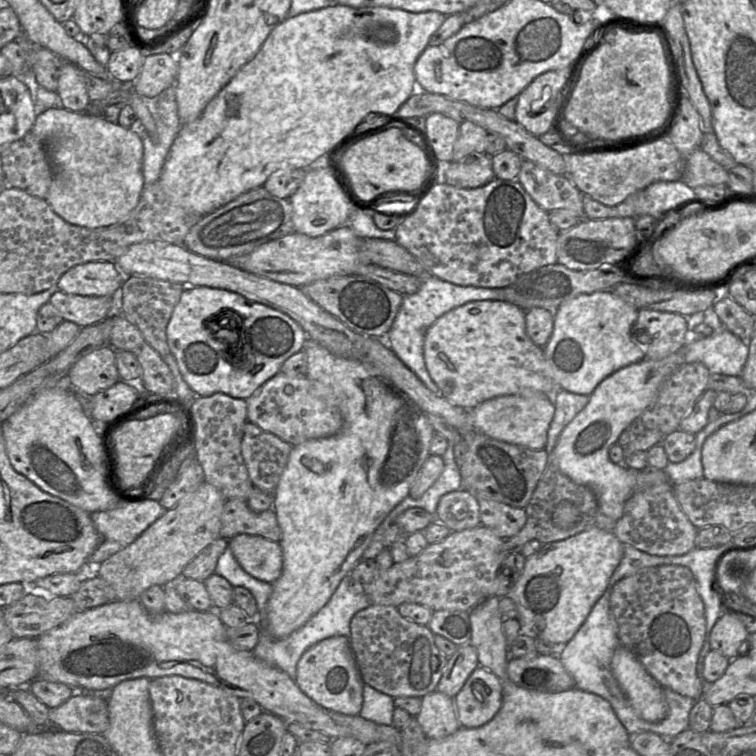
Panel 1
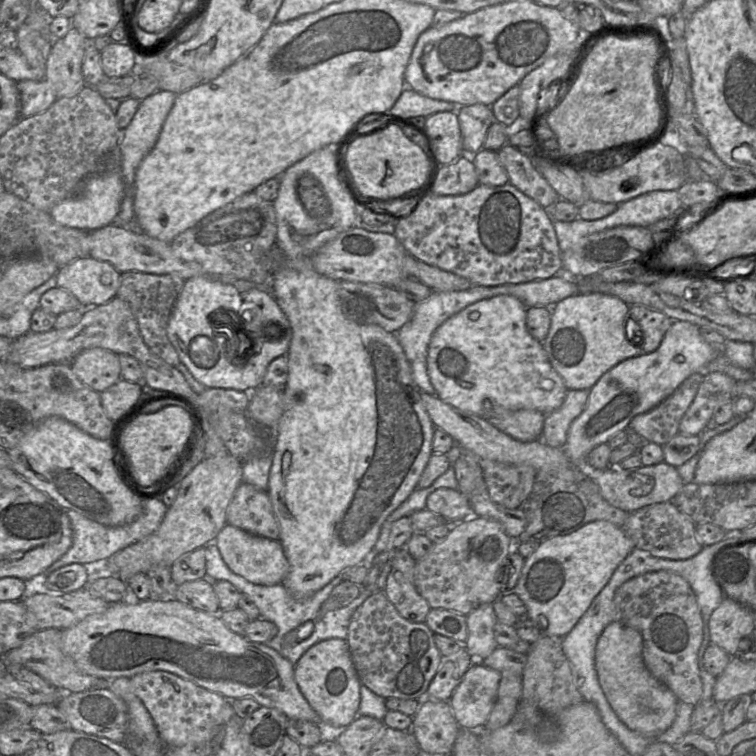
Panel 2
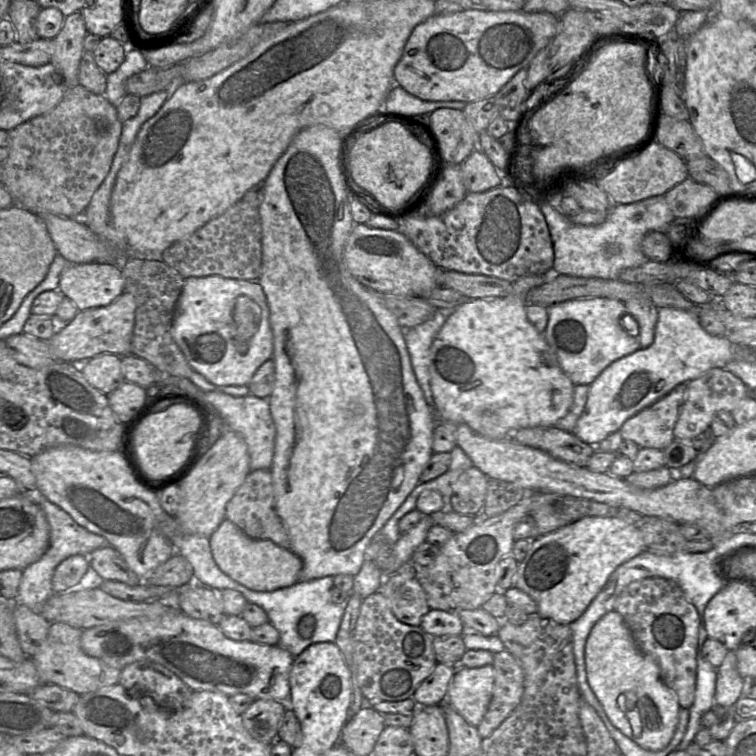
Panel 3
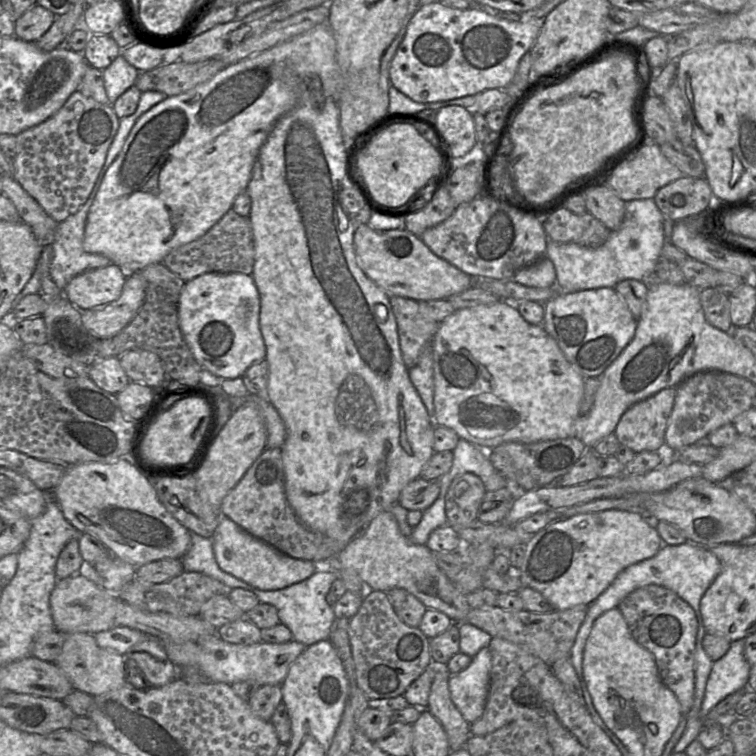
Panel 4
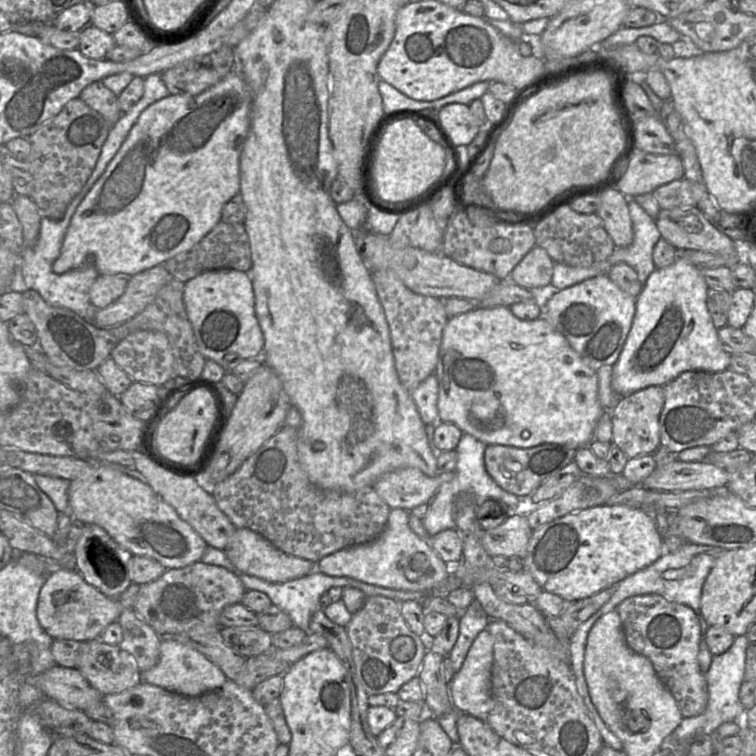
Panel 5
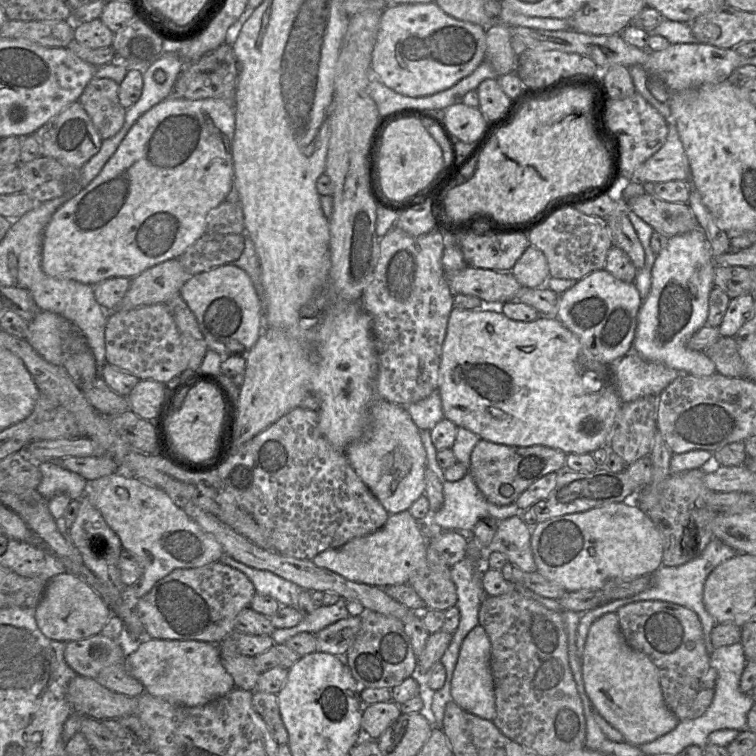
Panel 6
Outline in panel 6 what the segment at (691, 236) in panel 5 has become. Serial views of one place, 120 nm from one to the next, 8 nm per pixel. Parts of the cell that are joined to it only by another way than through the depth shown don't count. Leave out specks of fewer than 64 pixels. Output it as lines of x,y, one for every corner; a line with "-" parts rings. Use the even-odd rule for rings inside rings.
654,194
633,197
625,202
625,208
667,237
685,234
699,227
688,203
666,202

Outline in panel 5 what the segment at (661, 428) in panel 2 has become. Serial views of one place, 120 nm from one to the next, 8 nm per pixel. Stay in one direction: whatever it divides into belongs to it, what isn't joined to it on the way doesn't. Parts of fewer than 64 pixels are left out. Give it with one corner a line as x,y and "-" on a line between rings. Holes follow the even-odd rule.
648,386
621,397
611,411
612,443
629,458
653,455
660,445
660,413
664,405
663,386

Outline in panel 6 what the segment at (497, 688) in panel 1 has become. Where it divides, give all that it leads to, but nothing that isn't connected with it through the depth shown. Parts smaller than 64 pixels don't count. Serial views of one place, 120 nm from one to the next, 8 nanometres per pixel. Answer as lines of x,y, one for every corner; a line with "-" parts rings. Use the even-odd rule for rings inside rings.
478,624
464,638
451,680
452,700
463,710
480,718
492,720
495,717
495,696
490,669
491,645
484,628

